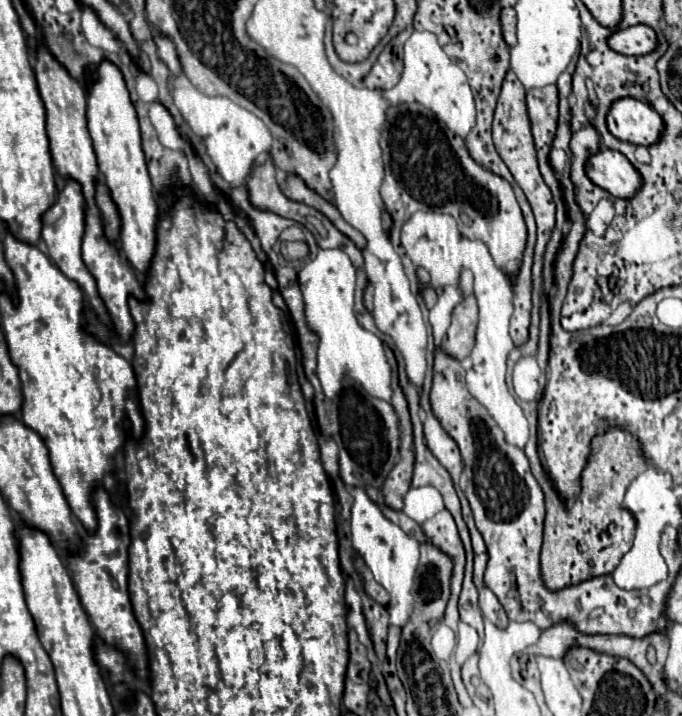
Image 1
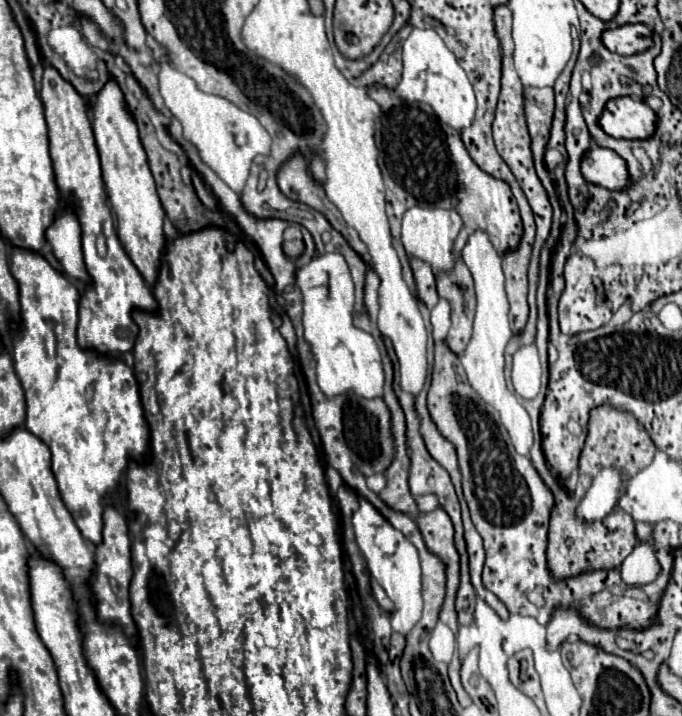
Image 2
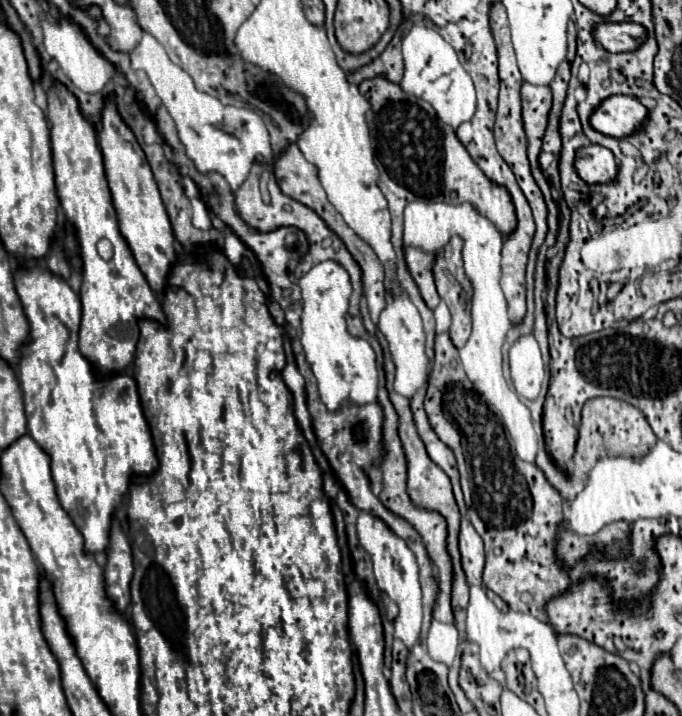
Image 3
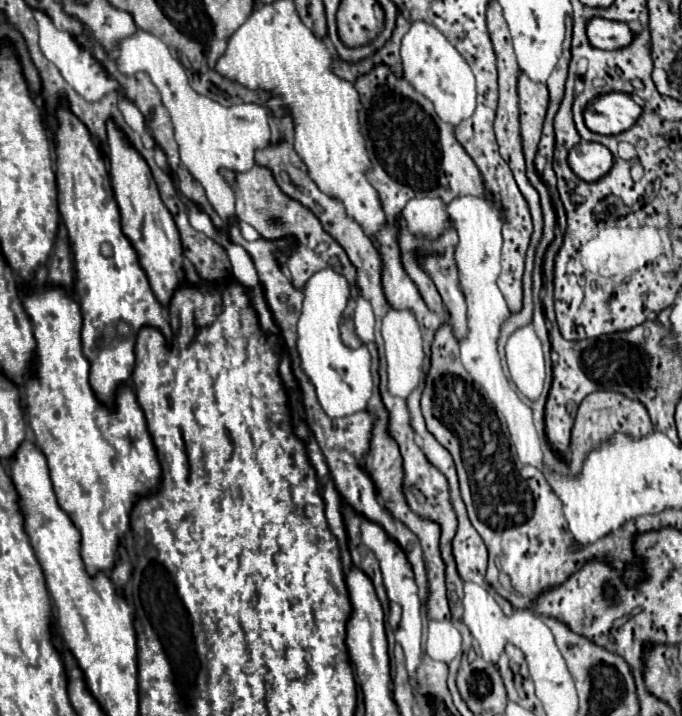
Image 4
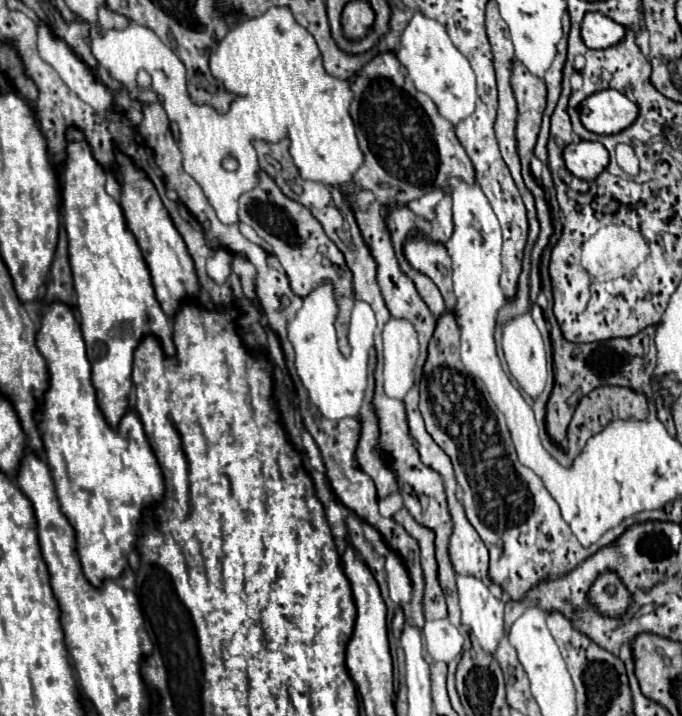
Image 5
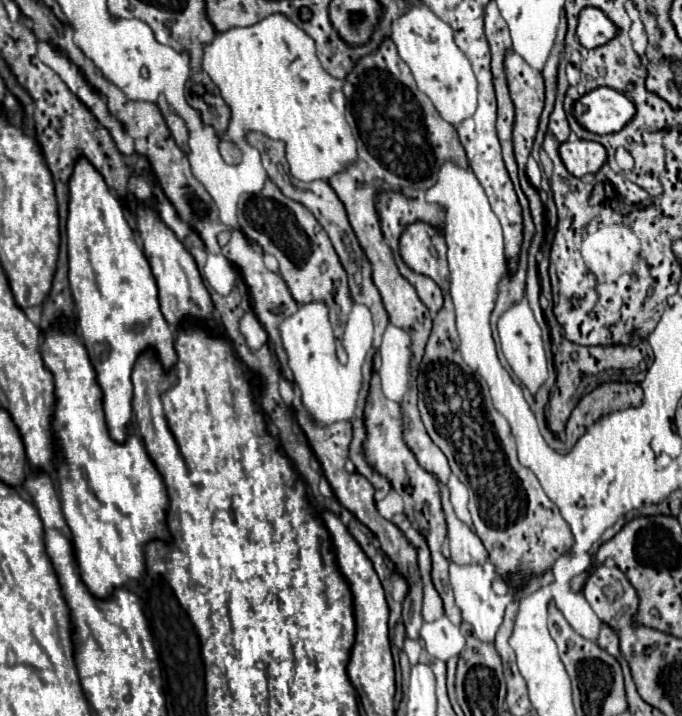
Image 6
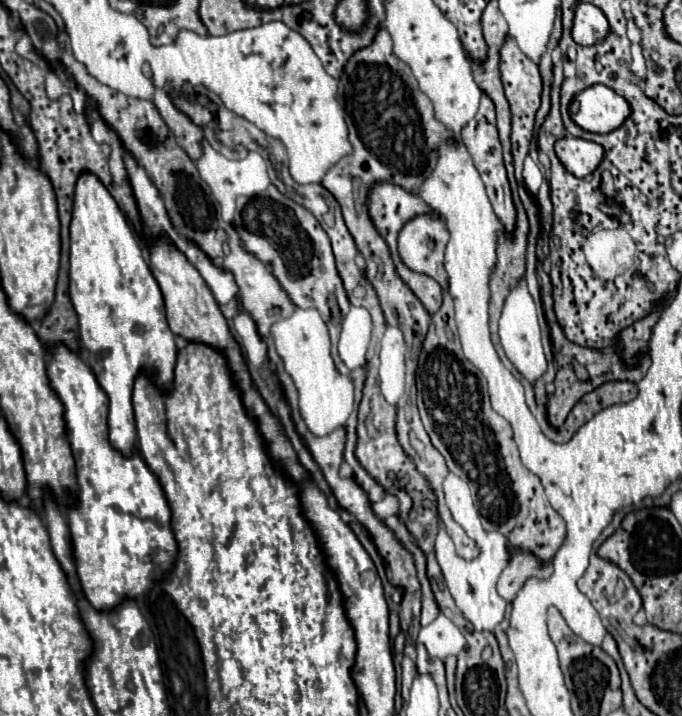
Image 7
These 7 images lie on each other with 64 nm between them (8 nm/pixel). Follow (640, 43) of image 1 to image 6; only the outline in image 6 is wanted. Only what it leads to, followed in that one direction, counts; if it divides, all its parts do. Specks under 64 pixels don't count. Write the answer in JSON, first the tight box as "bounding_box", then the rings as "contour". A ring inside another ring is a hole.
{"bounding_box":[576,8,616,48],"contour":[[[584,8],[578,16],[576,38],[584,48],[596,48],[616,36],[616,26],[598,8]]]}

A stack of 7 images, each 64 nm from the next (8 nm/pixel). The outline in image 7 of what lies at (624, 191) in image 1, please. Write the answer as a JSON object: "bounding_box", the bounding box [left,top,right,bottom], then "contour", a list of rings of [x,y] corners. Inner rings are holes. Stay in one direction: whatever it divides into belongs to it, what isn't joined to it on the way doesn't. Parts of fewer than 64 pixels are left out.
{"bounding_box":[554,136,604,178],"contour":[[[562,136],[560,140],[556,140],[554,150],[564,168],[576,178],[592,174],[604,156],[604,148],[600,148],[600,144],[574,136]]]}

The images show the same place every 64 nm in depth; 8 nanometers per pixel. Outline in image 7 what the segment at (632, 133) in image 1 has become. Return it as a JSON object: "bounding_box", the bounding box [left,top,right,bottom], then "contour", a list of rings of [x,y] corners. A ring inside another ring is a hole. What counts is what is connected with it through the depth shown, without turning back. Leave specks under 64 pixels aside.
{"bounding_box":[572,84,630,134],"contour":[[[594,84],[582,90],[580,94],[576,94],[576,100],[578,112],[572,116],[572,120],[588,132],[596,134],[612,132],[630,114],[628,102],[604,84]]]}

